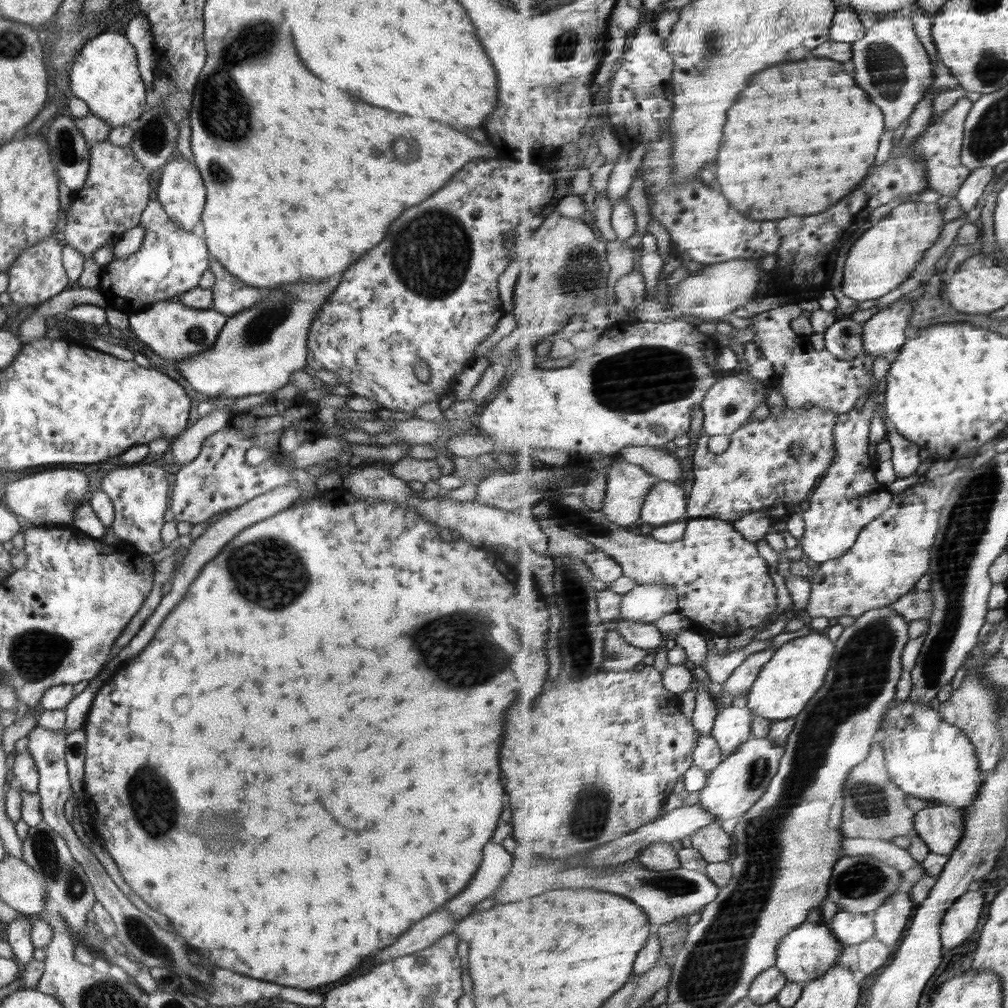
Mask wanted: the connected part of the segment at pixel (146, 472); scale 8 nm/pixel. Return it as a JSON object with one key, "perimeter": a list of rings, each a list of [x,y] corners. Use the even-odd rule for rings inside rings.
{"perimeter":[[[145,464],[116,468],[106,474],[101,480],[101,490],[110,498],[115,511],[112,530],[119,541],[130,543],[136,553],[152,555],[163,549],[161,530],[164,526],[164,516],[169,508],[168,491],[171,487],[171,472],[162,470],[161,466]]]}

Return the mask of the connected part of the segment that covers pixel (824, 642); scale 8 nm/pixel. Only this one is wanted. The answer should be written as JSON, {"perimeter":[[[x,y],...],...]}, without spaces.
{"perimeter":[[[817,631],[786,643],[762,669],[751,694],[747,696],[748,706],[756,715],[773,721],[797,717],[825,686],[836,654],[837,642]]]}

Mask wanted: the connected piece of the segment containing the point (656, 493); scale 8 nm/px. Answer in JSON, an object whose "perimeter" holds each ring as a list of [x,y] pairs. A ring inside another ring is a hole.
{"perimeter":[[[658,480],[646,499],[642,512],[644,522],[655,527],[689,520],[689,499],[679,482]]]}

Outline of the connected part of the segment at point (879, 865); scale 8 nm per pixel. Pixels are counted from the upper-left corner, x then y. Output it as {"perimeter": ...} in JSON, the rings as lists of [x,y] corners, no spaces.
{"perimeter":[[[844,856],[835,868],[829,900],[835,902],[840,910],[874,914],[902,888],[902,882],[904,882],[902,871],[877,856]]]}

